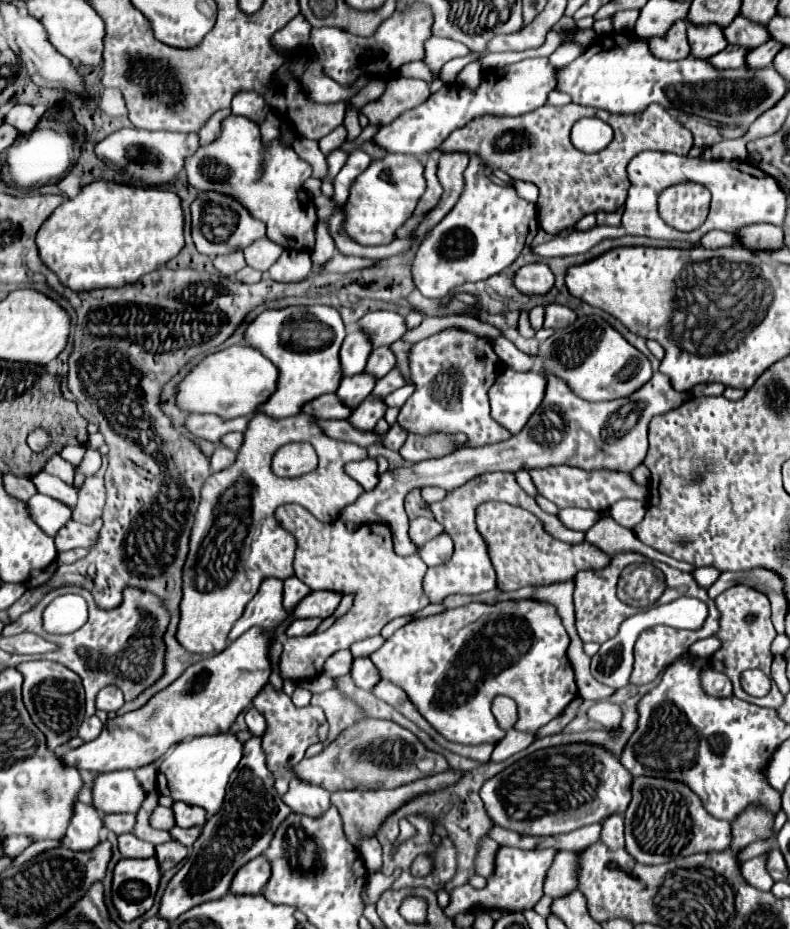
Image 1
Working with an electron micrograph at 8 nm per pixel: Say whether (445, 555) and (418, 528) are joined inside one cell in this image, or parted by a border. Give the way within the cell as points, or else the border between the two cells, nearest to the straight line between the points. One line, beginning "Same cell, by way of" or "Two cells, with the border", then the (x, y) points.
Two cells, with the border (418, 550), (422, 549), (425, 543), (428, 543), (429, 541), (431, 541), (431, 539), (438, 537), (442, 532), (444, 532)

